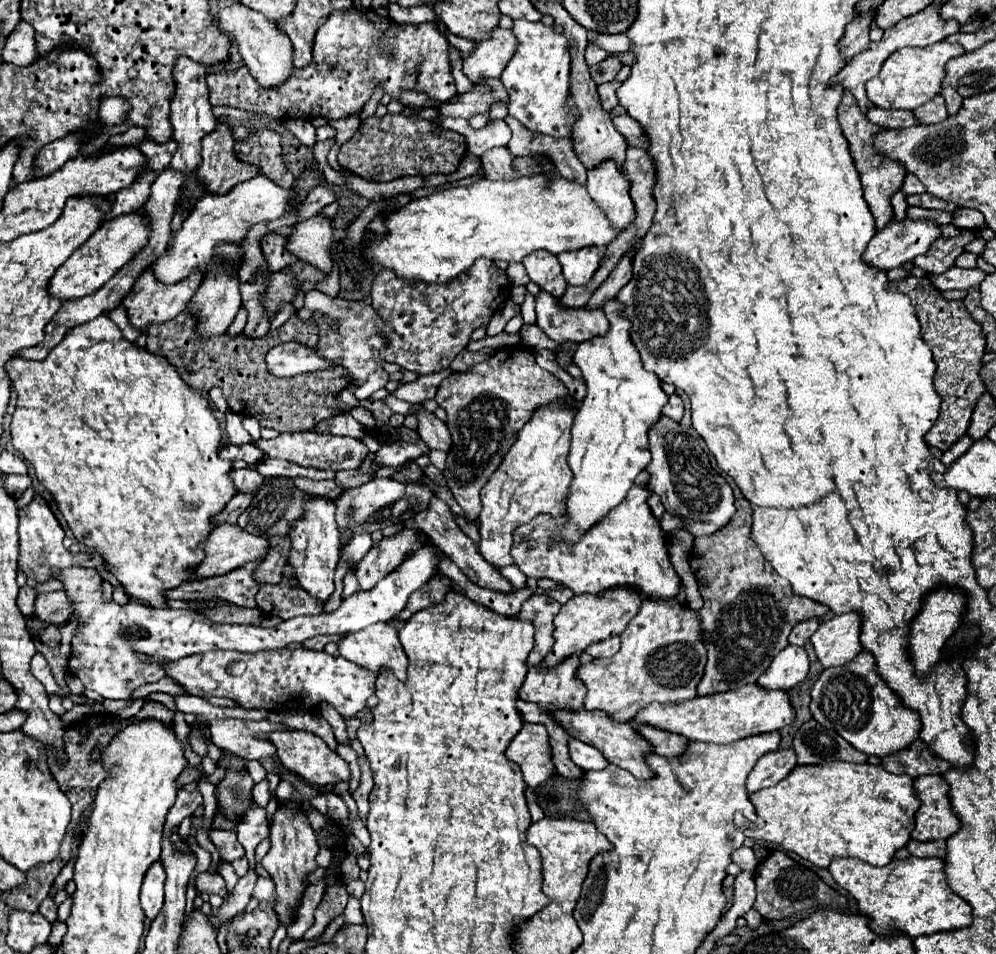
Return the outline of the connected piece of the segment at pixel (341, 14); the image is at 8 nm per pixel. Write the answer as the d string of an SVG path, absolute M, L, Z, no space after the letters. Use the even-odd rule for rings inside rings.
M356 6L348 10L334 10L330 12L328 20L318 28L312 48L312 62L306 68L294 68L294 72L288 76L286 84L280 84L280 88L262 88L248 72L246 66L236 68L232 72L212 72L206 76L206 82L210 86L210 104L214 106L234 106L248 112L264 112L274 118L346 118L352 114L360 114L364 104L370 100L376 88L382 88L384 94L390 94L392 100L400 100L404 92L422 92L432 102L448 102L456 94L454 78L448 64L448 42L438 32L434 22L422 22L422 24L396 24L388 16L380 16L376 10L358 10Z

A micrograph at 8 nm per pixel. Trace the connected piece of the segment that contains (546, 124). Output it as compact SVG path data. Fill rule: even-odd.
M514 20L512 30L518 38L518 50L500 76L502 84L510 94L508 116L516 118L526 128L554 138L570 136L570 124L576 120L578 112L566 108L564 104L570 84L568 40L562 34L556 34L550 26L544 26L542 22Z

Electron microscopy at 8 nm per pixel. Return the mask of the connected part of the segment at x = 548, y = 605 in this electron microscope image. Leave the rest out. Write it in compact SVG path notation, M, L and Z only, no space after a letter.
M534 594L522 604L518 616L534 622L536 628L534 648L528 656L528 664L538 666L550 652L550 646L554 644L554 616L560 610L560 606L562 606L560 602L548 598L546 594Z

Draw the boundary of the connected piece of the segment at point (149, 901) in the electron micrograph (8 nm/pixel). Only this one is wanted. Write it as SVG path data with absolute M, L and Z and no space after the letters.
M158 860L152 868L148 868L140 892L140 904L148 920L154 920L164 904L164 880L166 872L162 868L162 860Z

